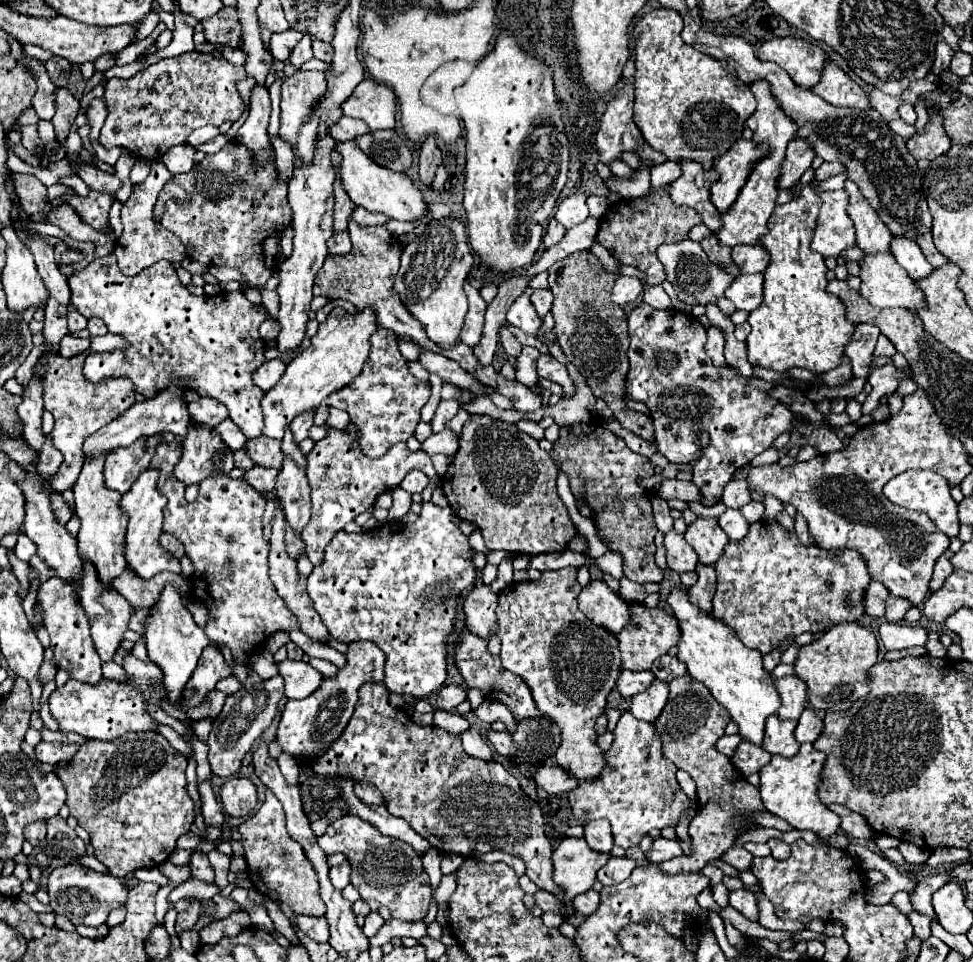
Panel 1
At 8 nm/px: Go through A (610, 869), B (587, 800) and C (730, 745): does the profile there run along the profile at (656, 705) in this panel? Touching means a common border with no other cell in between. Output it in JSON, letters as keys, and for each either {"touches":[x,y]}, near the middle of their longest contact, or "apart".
{"A":"apart","B":{"touches":[639,718]},"C":"apart"}

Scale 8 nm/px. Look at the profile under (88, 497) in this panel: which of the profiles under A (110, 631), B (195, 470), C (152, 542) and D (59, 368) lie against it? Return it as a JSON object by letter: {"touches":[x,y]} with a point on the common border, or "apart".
{"A":{"touches":[97,573]},"B":"apart","C":{"touches":[125,530]},"D":{"touches":[79,472]}}

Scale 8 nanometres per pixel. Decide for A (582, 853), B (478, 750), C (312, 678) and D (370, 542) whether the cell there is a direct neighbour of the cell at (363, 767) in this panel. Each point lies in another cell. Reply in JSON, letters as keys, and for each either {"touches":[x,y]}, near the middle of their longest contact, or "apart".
{"A":{"touches":[554,879]},"B":{"touches":[469,754]},"C":"apart","D":{"touches":[386,687]}}

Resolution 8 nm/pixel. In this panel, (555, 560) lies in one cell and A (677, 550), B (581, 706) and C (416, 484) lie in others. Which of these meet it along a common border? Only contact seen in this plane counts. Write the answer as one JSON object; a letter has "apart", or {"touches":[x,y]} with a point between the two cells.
{"A":"apart","B":{"touches":[560,568]},"C":"apart"}

